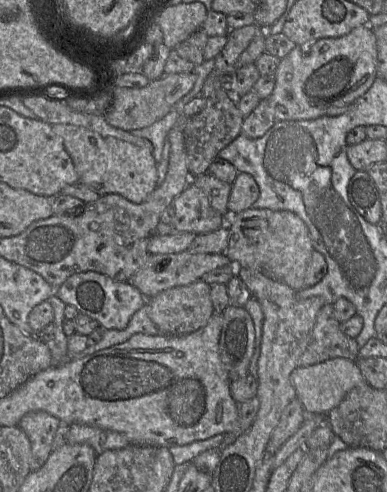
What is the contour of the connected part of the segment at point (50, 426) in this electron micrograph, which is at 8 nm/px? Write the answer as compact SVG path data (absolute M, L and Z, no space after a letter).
M34 411L24 415L19 427L26 432L31 443L31 470L41 468L53 451L53 440L61 420L45 412Z

